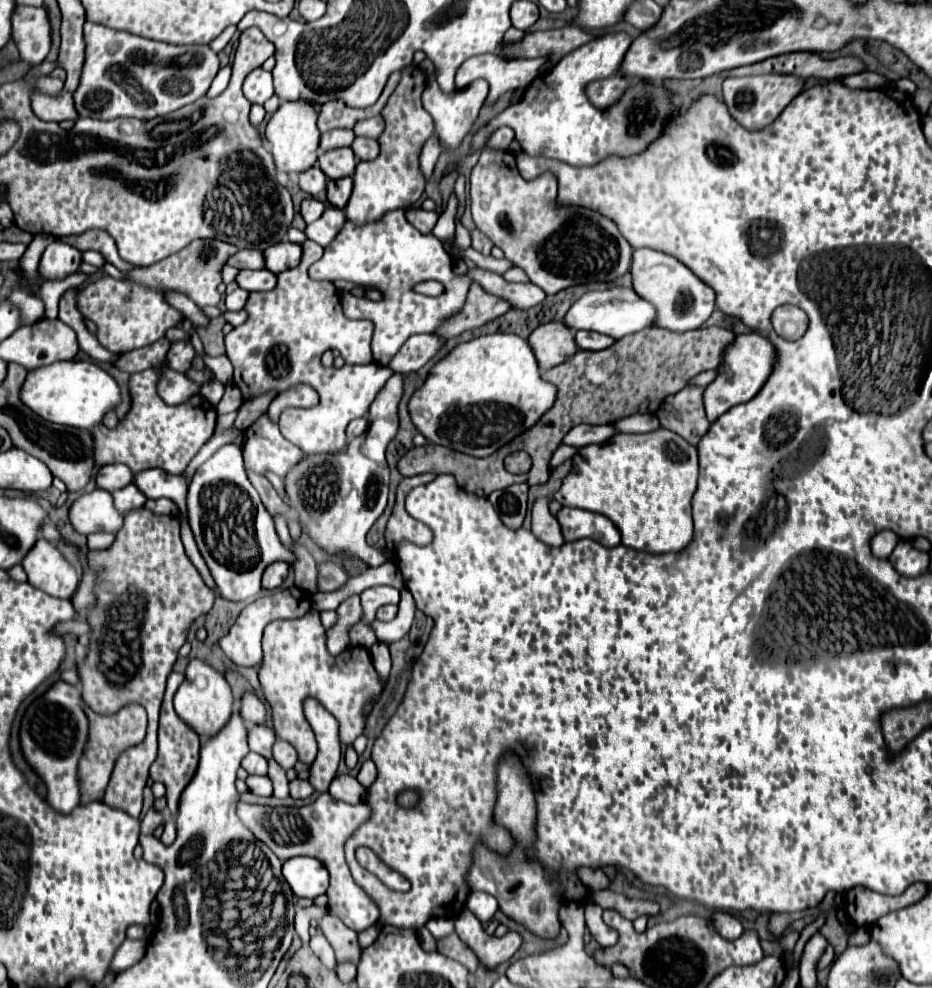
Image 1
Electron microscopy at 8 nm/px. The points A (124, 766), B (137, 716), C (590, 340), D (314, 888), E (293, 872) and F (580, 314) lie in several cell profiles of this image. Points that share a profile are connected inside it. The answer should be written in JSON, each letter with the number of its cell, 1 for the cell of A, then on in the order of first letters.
{"A":1,"B":2,"C":3,"D":4,"E":4,"F":5}

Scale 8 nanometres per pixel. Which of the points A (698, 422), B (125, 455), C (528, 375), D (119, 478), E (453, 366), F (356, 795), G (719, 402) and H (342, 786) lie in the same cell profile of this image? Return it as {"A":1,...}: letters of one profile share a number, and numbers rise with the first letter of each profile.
{"A":1,"B":2,"C":3,"D":4,"E":3,"F":5,"G":6,"H":5}

